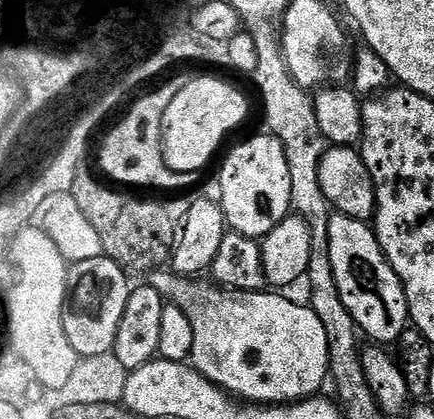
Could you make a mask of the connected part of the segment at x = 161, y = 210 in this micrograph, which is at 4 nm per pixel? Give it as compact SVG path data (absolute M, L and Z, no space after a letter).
M81 168L71 190L74 200L78 200L78 208L86 212L86 220L90 220L98 231L104 254L132 276L148 276L153 270L167 267L176 247L176 239L180 237L180 229L184 226L186 212L190 212L192 198L172 196L169 202L151 202L148 198L131 198L128 195L131 193L108 186L103 186L88 168Z

